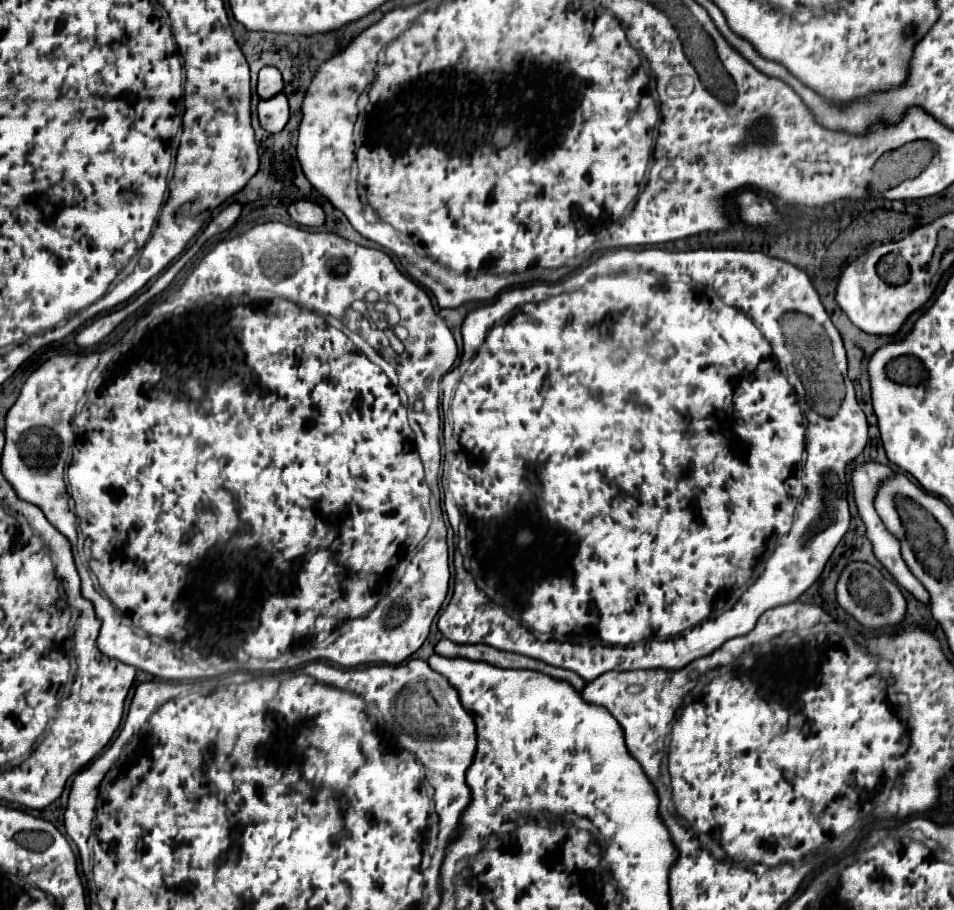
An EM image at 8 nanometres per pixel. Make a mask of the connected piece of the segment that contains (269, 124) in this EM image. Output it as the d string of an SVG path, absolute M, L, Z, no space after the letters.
M279 93L271 99L259 101L257 105L259 113L259 123L267 133L279 133L289 121L289 105L285 93Z

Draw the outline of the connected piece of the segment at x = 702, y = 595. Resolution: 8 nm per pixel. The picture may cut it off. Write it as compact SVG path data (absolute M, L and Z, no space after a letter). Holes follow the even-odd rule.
M657 247L643 250L616 249L591 261L584 269L581 268L576 273L571 273L563 282L562 280L556 284L539 282L501 291L495 301L483 303L467 313L461 333L463 333L463 357L461 357L463 361L467 361L475 355L475 351L481 347L485 335L487 335L487 339L485 339L483 347L477 351L475 359L471 361L467 373L459 381L459 387L457 387L455 397L451 401L453 433L459 441L459 449L457 449L457 441L445 441L445 449L447 449L447 453L445 453L445 479L449 479L449 491L453 493L459 509L463 511L467 523L471 523L471 529L473 529L473 531L469 531L469 545L473 551L473 561L477 563L475 579L479 585L479 589L477 589L473 577L467 573L463 566L463 556L456 550L454 552L455 587L453 587L453 597L437 621L437 627L443 633L443 637L451 639L453 643L487 643L499 651L521 653L531 659L539 659L543 663L549 663L553 667L569 669L569 671L577 673L579 677L583 677L585 681L593 681L607 671L633 671L633 669L677 671L677 669L683 669L685 665L689 665L693 659L711 655L715 649L719 649L723 645L723 641L739 637L739 635L747 635L755 627L757 619L767 609L797 601L799 595L805 593L819 579L833 549L847 533L847 529L849 529L849 503L847 503L845 475L847 475L849 463L855 461L867 445L867 439L869 439L867 437L867 419L865 419L863 409L857 403L853 383L847 377L847 357L845 357L845 349L841 345L839 331L835 329L827 311L823 309L821 299L819 299L813 283L809 281L807 273L801 271L799 267L795 267L787 261L781 261L781 259L767 257L765 253L753 253L753 251L738 249L697 249L677 252ZM787 311L803 311L803 315L811 315L811 319L817 319L817 323L827 331L827 335L831 339L831 347L833 347L835 365L837 365L839 373L843 377L843 383L845 383L843 399L841 399L839 411L835 415L825 417L825 415L817 415L811 409L807 409L807 421L809 421L806 431L807 458L801 473L799 473L801 457L805 451L803 449L803 429L805 429L803 413L797 403L793 387L789 385L787 377L781 373L781 369L777 367L777 363L771 355L769 341L763 337L763 333L751 321L751 319L779 319ZM773 535L777 535L783 541L783 543L779 541L775 551L783 551L783 553L773 551L771 557L767 557L765 569L755 579L755 583L739 597L739 601L731 609L723 611L729 595L733 593L735 587L739 587L739 583L741 583L739 579L743 579L747 573L753 573L755 563L765 553L765 543ZM523 615L527 615L527 625L535 631L541 631L541 633L591 631L601 643L595 647L589 647L589 645L559 643L555 639L549 639L549 641L535 639L535 635L519 623L519 621L523 621Z

